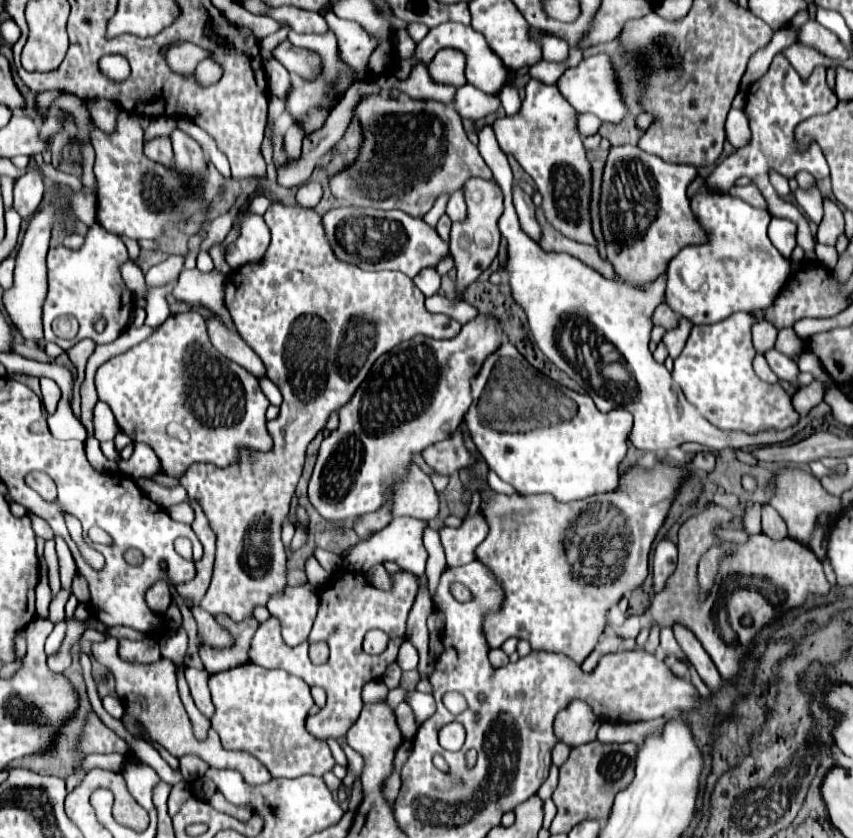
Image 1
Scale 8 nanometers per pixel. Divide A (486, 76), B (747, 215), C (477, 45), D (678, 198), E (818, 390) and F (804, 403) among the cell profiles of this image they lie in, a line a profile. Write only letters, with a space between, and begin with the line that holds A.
A C
B
D
E F

